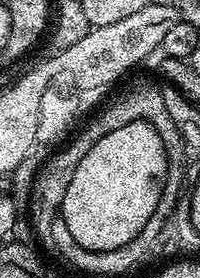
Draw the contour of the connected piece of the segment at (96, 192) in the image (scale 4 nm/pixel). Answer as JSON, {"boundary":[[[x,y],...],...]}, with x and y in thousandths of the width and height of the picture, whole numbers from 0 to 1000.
{"boundary":[[[650,442],[565,464],[405,565],[345,680],[305,719],[305,802],[385,878],[435,899],[555,899],[620,888],[765,781],[785,723],[815,705],[835,647],[825,522],[740,442]]]}

